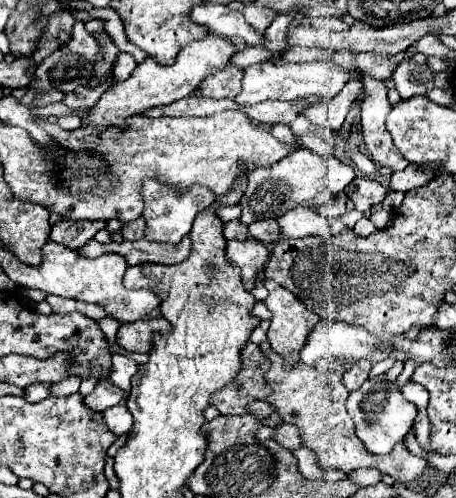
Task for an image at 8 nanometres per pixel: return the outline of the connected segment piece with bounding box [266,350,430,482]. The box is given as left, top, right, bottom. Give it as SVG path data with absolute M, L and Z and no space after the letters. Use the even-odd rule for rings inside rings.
M270 350L268 358L272 366L270 372L266 372L266 382L272 386L272 394L266 396L266 402L276 408L276 412L284 422L292 422L298 428L304 446L314 450L320 468L340 468L342 472L350 472L366 466L366 468L378 468L382 474L390 474L392 478L396 478L396 482L410 482L430 466L426 458L412 454L404 446L404 442L398 442L392 448L392 452L384 456L370 454L362 446L362 442L354 434L354 424L344 408L348 390L340 382L344 374L344 364L340 364L338 360L320 358L314 366L296 362L292 370L286 372L284 364L280 362L282 358L278 354Z

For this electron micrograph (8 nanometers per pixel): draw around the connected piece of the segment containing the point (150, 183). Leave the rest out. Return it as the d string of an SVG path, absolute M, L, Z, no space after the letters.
M144 180L144 220L146 220L146 238L152 242L168 242L178 244L192 228L192 222L198 212L206 210L216 200L216 194L208 188L188 188L186 192L170 192L162 182L158 180Z

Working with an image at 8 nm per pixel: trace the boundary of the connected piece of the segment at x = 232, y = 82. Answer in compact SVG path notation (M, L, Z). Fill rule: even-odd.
M226 64L224 68L214 70L210 76L206 76L196 88L196 94L200 98L232 98L242 90L242 76L242 68Z

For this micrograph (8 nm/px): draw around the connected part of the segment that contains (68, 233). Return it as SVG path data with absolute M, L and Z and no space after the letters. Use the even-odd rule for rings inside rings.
M62 220L56 226L52 226L50 232L50 240L70 248L70 250L80 250L88 240L92 240L96 236L96 232L100 232L102 228L106 228L106 222L98 222L98 220Z

